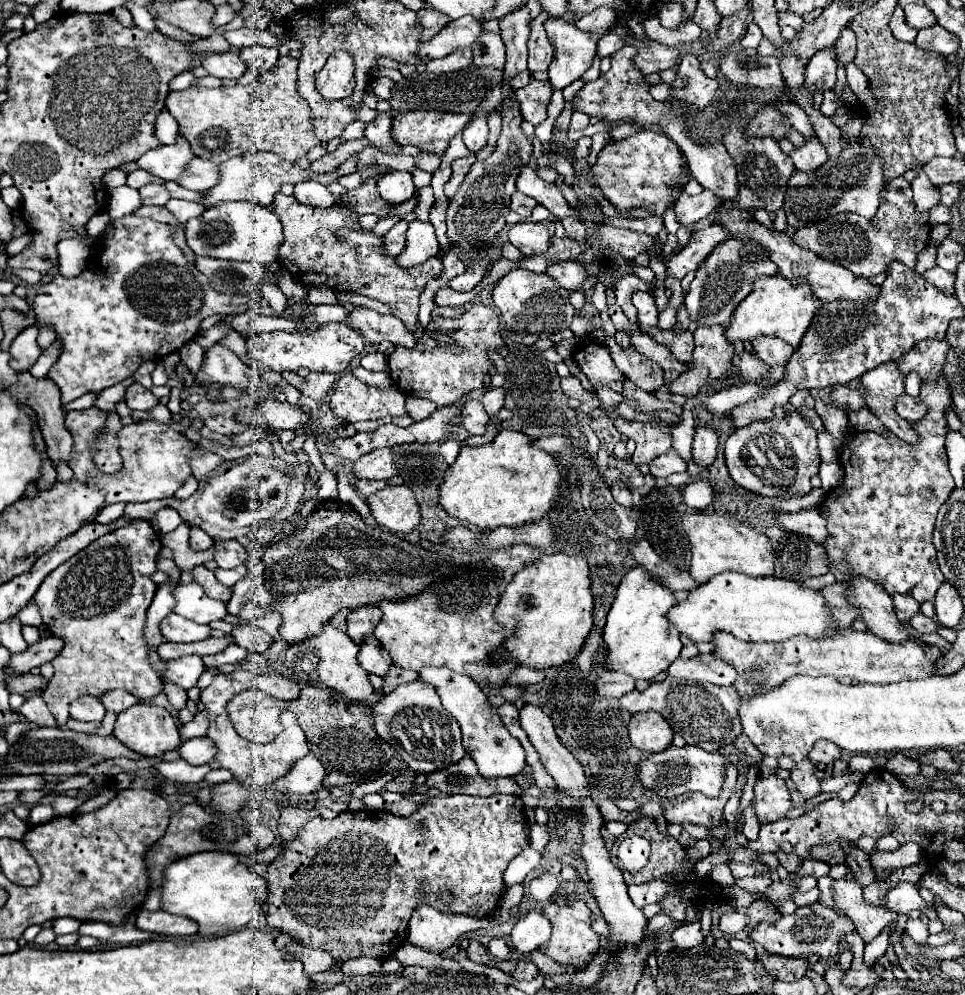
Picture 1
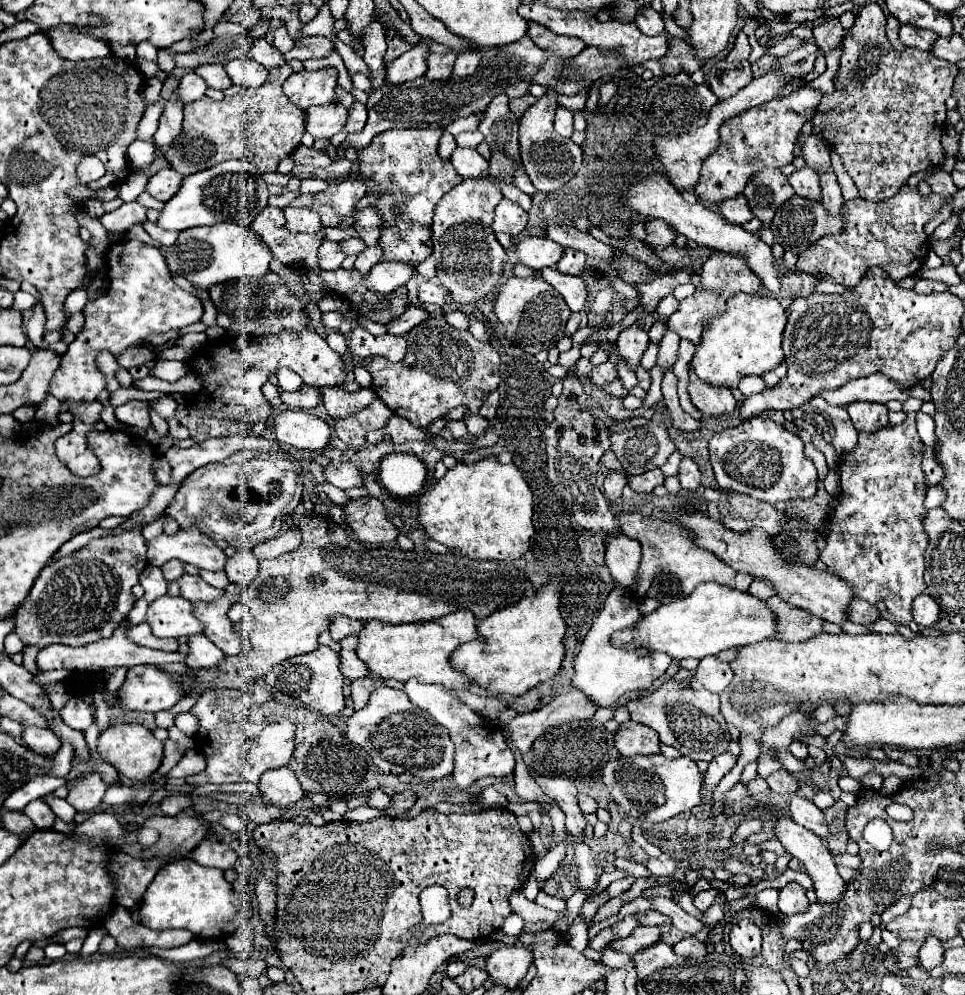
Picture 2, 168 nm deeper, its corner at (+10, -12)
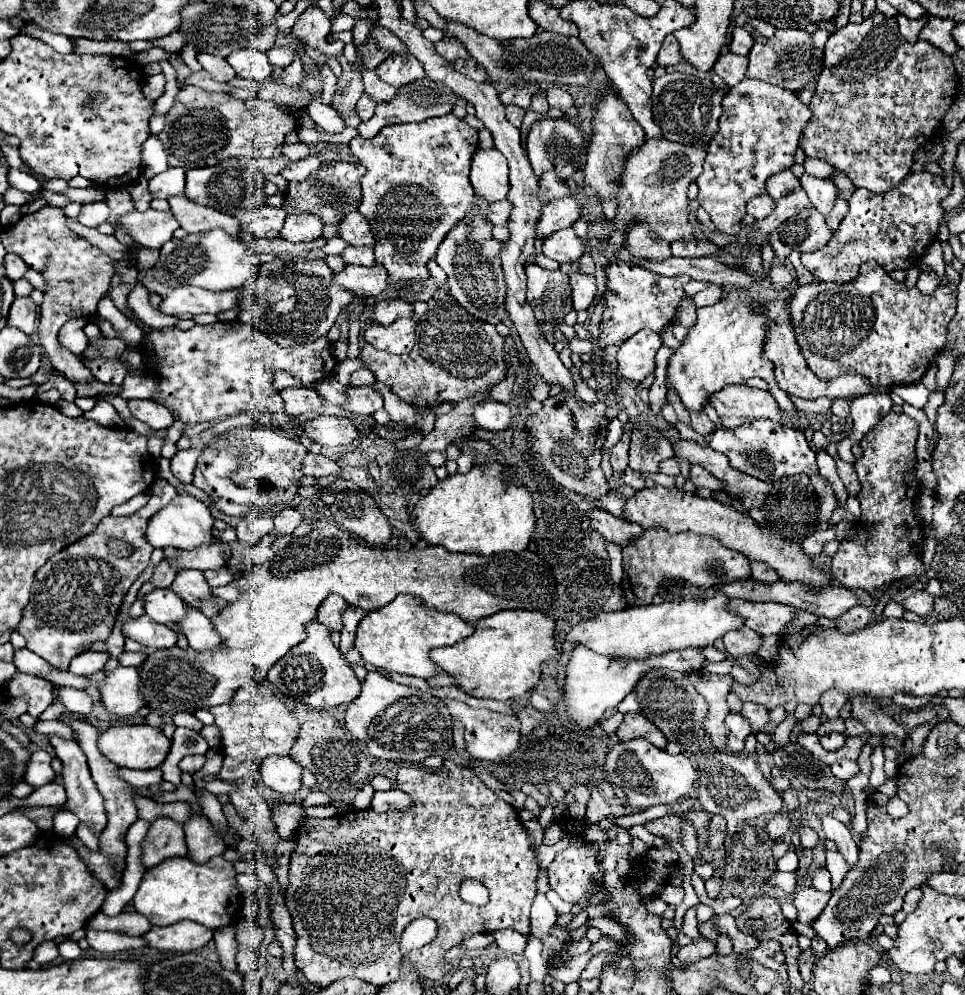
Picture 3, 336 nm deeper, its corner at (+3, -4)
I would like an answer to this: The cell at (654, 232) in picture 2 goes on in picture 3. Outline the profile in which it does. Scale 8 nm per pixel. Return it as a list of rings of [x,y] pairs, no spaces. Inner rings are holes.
[[[638,223],[630,229],[628,237],[626,237],[626,245],[628,251],[636,257],[646,257],[646,259],[666,259],[670,257],[670,243],[654,237],[650,233],[648,223]]]

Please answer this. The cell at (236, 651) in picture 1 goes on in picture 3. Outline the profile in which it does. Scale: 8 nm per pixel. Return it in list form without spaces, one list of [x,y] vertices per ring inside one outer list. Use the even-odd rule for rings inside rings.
[[[188,609],[188,617],[180,621],[182,633],[188,639],[188,647],[194,651],[206,651],[220,647],[220,635],[216,633],[214,625],[204,617],[202,613],[196,613],[196,609]]]

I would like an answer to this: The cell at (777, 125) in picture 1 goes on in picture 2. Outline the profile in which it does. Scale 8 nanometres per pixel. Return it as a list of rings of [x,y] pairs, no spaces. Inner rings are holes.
[[[799,87],[789,97],[775,97],[765,105],[757,105],[741,113],[741,117],[731,117],[721,125],[719,145],[709,155],[709,159],[701,167],[699,183],[695,185],[697,197],[707,205],[719,205],[729,197],[737,197],[743,193],[745,185],[765,167],[785,167],[793,161],[795,139],[801,133],[803,123],[813,117],[817,103],[821,101],[821,93],[815,89]]]

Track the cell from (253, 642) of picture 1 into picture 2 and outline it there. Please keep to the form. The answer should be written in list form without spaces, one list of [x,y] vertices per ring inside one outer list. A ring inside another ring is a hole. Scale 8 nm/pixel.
[[[229,583],[225,589],[225,595],[219,597],[213,603],[191,603],[193,615],[201,619],[205,625],[203,635],[207,635],[225,655],[239,655],[243,651],[243,641],[239,633],[235,631],[231,619],[227,617],[227,611],[233,603],[241,599],[243,589],[237,583]]]

